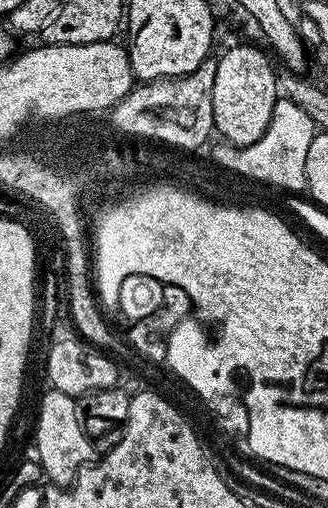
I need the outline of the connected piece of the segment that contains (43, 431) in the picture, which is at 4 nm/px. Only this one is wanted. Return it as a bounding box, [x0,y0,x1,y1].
[34,390,95,486]

